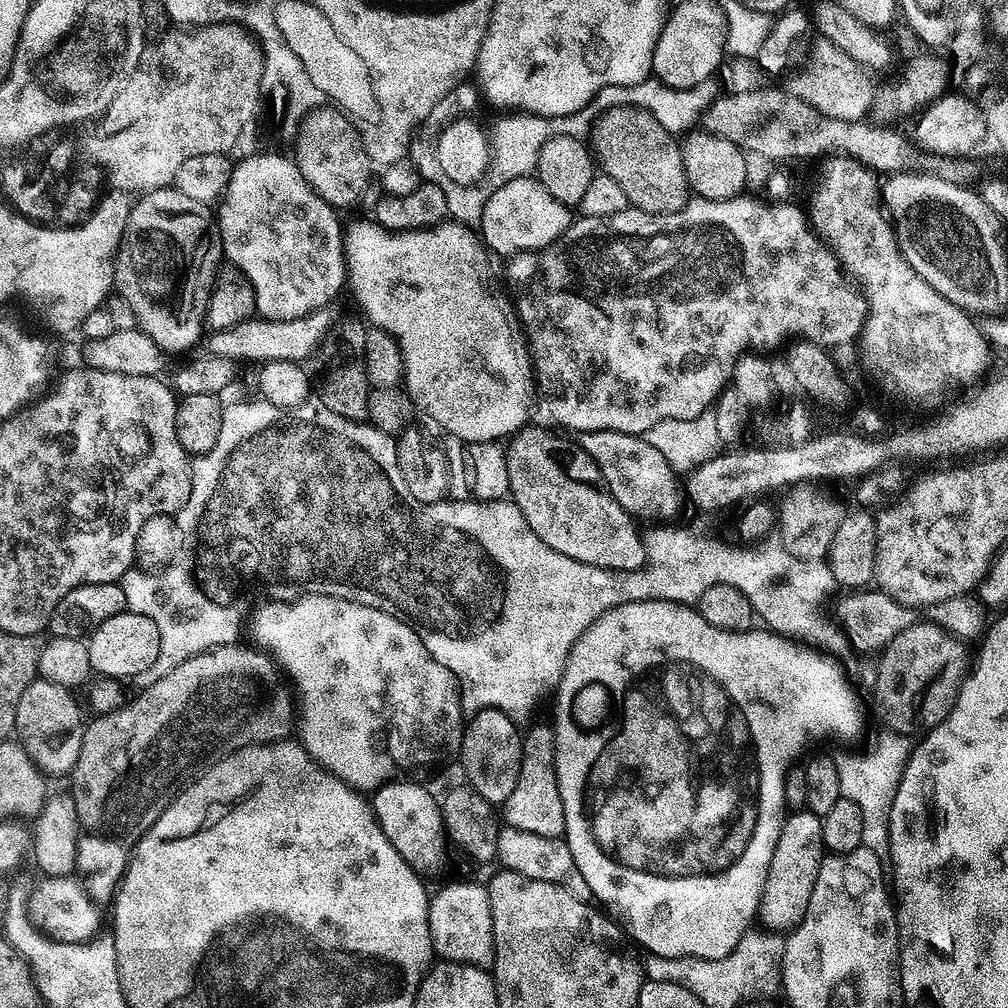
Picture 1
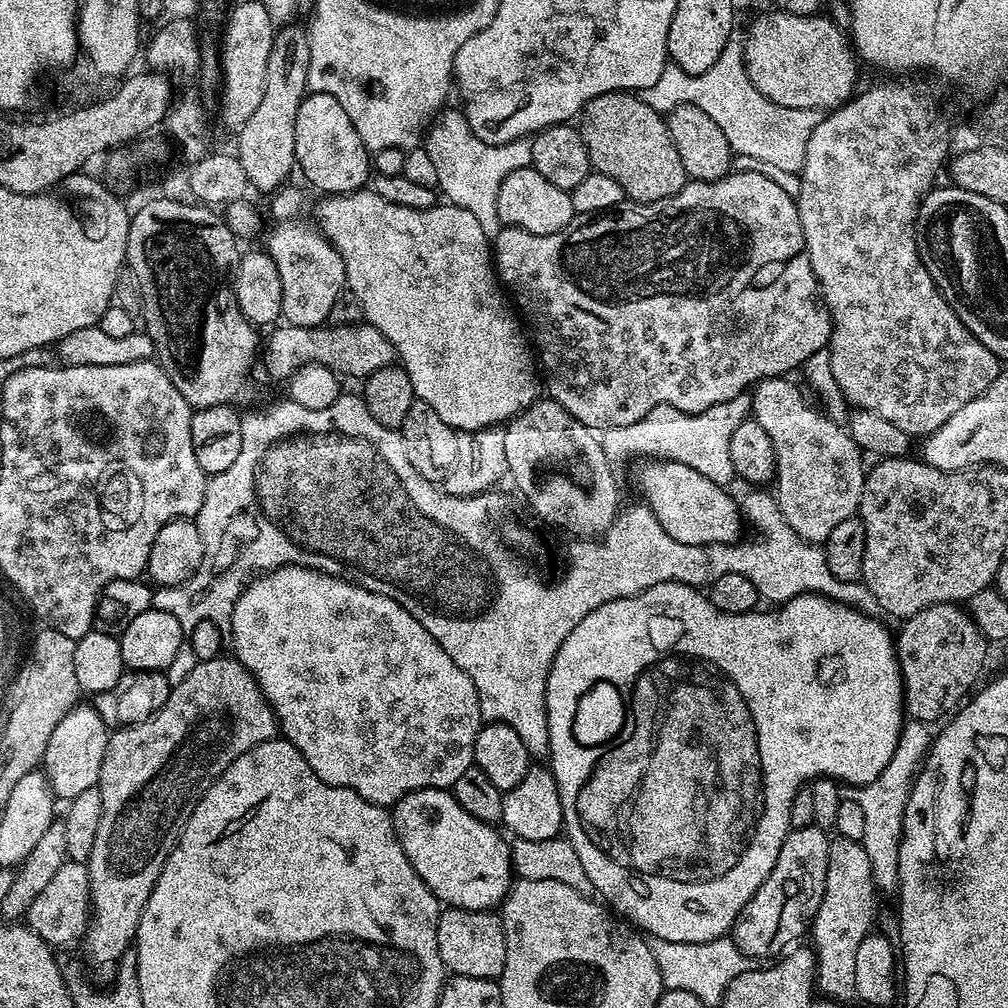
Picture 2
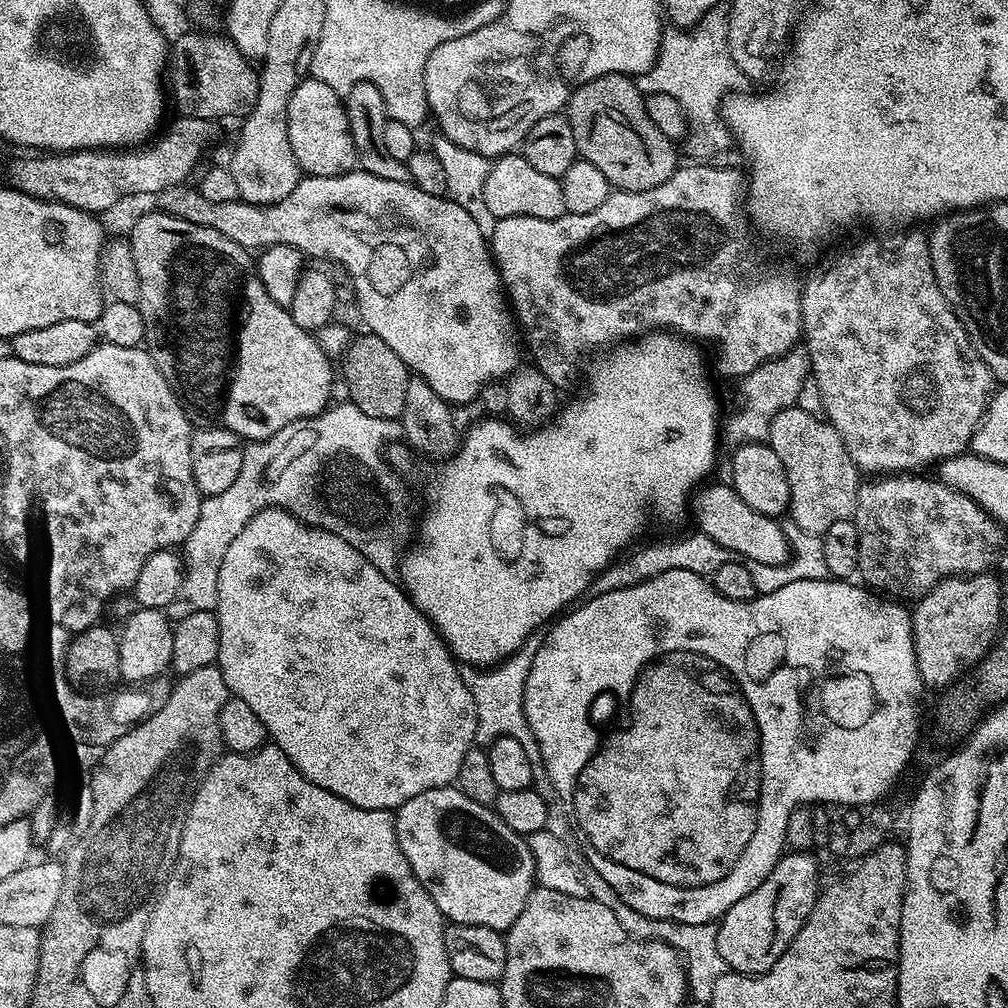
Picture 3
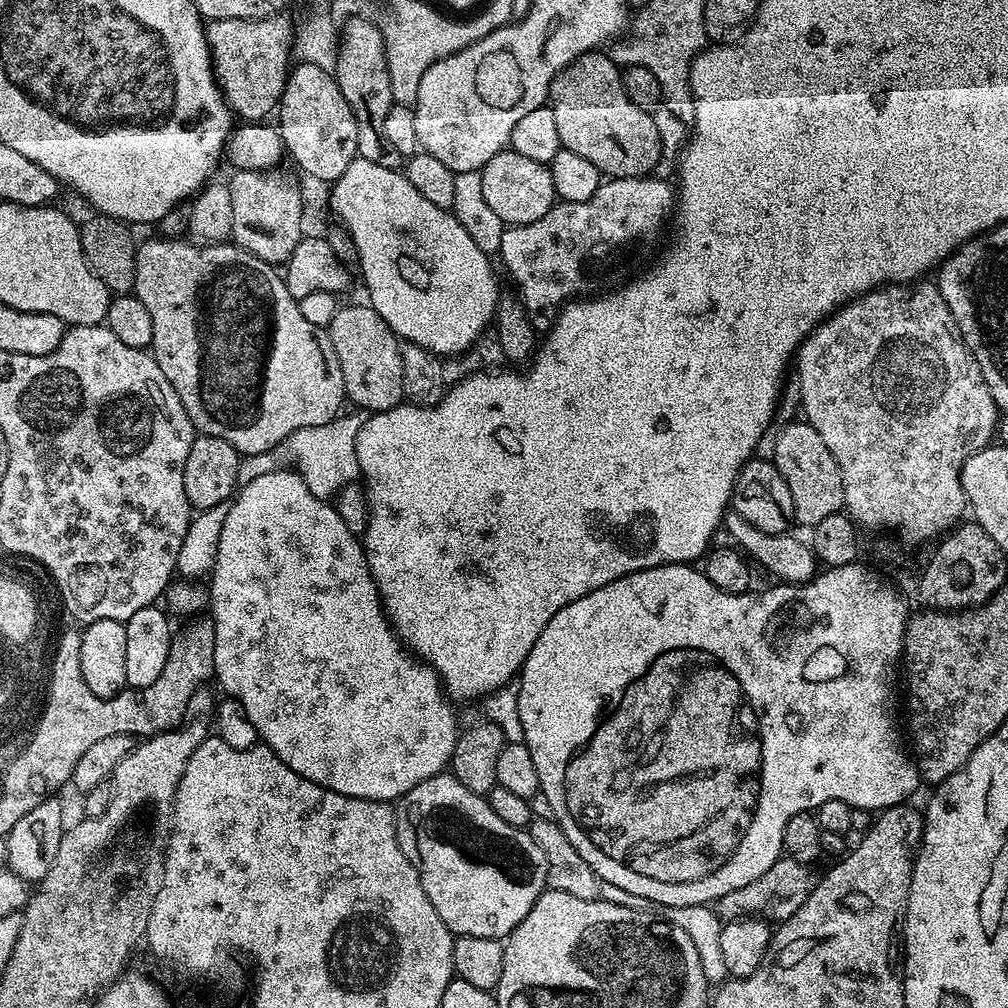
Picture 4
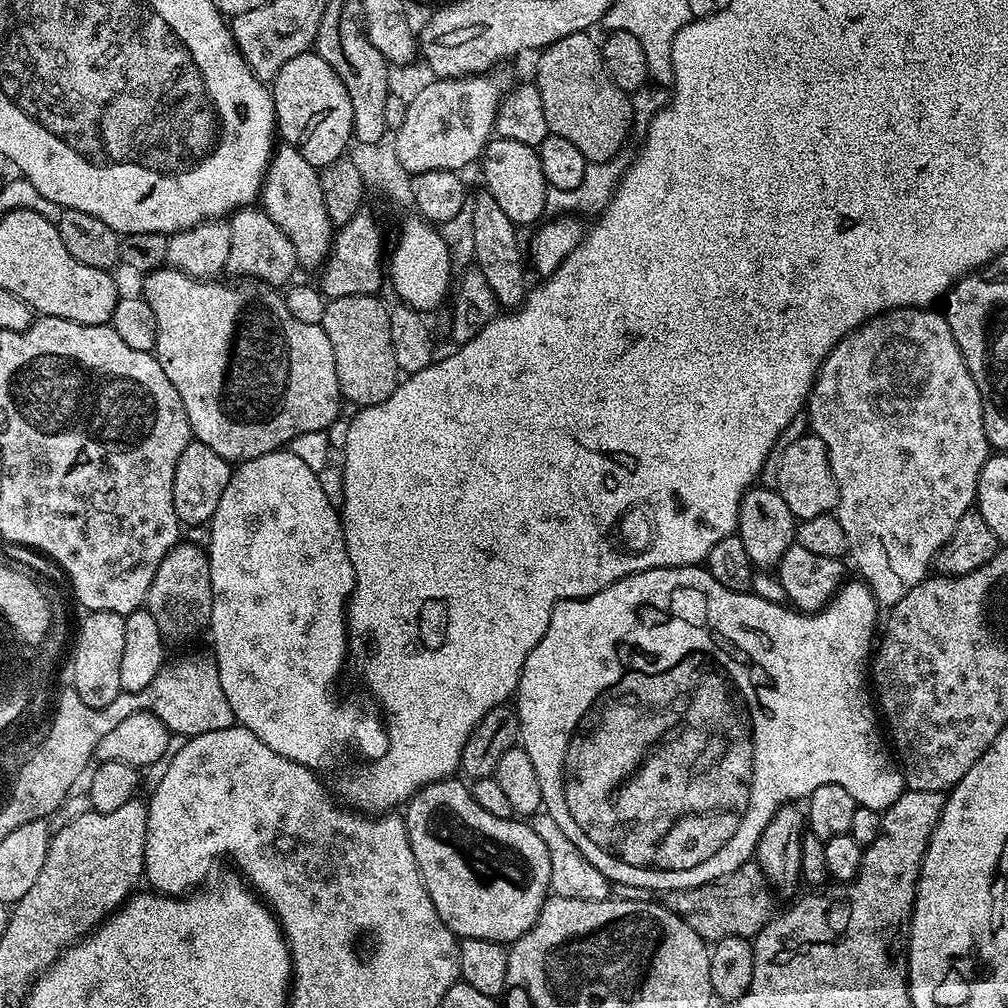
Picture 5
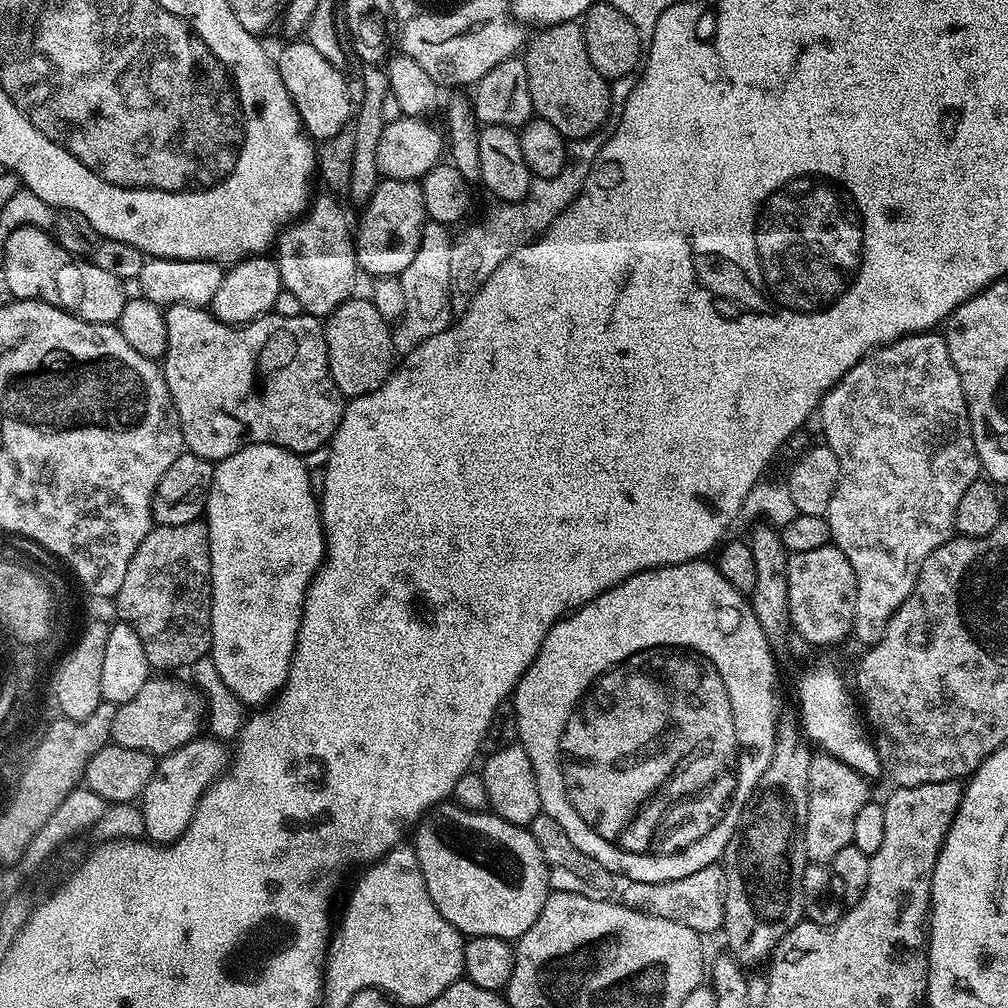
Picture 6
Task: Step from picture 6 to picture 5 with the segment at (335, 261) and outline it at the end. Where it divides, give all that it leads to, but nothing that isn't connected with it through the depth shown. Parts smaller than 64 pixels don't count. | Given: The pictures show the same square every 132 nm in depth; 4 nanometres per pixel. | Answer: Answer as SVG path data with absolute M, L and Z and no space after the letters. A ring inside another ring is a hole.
M283 142L275 145L268 173L264 175L262 211L290 238L296 263L303 271L305 268L315 273L323 268L332 250L334 225L330 214L326 214L326 202L322 202L319 171L310 166L310 162L306 162L306 158L302 158L294 146Z

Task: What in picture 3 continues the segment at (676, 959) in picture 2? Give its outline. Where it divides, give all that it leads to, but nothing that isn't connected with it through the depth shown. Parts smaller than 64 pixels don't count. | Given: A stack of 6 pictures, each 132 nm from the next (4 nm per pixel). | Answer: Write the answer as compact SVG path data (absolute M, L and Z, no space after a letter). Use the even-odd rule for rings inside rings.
M573 850L570 854L570 862L578 866L578 874L582 874L582 882L586 882L589 897L602 902L602 906L610 906L610 910L614 910L614 918L622 922L622 930L626 930L626 934L630 934L636 940L660 940L672 947L675 952L679 952L680 959L684 961L684 972L688 975L688 996L696 999L700 1004L707 1005L714 994L714 982L718 982L718 978L722 978L726 971L724 960L718 952L717 925L715 923L683 924L673 920L648 920L645 916L640 916L638 910L630 910L630 906L622 902L620 894L608 885L606 878L602 878L598 870L594 870L594 866L590 866L583 852Z

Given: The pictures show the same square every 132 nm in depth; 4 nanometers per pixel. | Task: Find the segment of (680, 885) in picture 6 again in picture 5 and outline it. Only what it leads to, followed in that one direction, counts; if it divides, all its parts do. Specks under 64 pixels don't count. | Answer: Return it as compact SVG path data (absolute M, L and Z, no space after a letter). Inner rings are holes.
M749 862L709 884L667 893L666 906L675 916L682 918L694 934L706 942L717 942L731 936L755 938L773 915L771 895L764 871L759 864Z

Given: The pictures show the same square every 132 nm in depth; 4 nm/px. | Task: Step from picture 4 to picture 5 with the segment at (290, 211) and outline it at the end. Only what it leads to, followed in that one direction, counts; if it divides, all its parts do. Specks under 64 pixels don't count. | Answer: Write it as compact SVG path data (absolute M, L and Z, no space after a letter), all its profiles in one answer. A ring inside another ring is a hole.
M249 206L246 208L237 208L230 216L230 258L228 259L227 271L233 272L233 277L247 278L250 280L260 280L263 284L273 286L287 285L295 272L298 272L294 246L290 238L274 221L266 215L259 207Z

